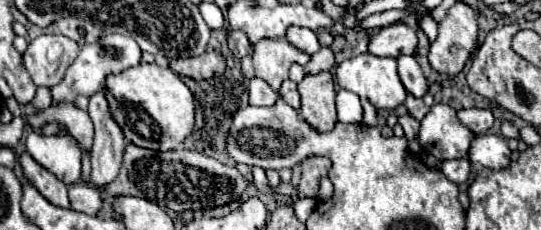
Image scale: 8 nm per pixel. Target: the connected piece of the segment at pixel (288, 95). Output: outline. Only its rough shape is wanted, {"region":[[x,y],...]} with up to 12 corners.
{"region":[[291,79],[283,81],[281,97],[291,107],[299,109],[301,99],[297,83]]}

